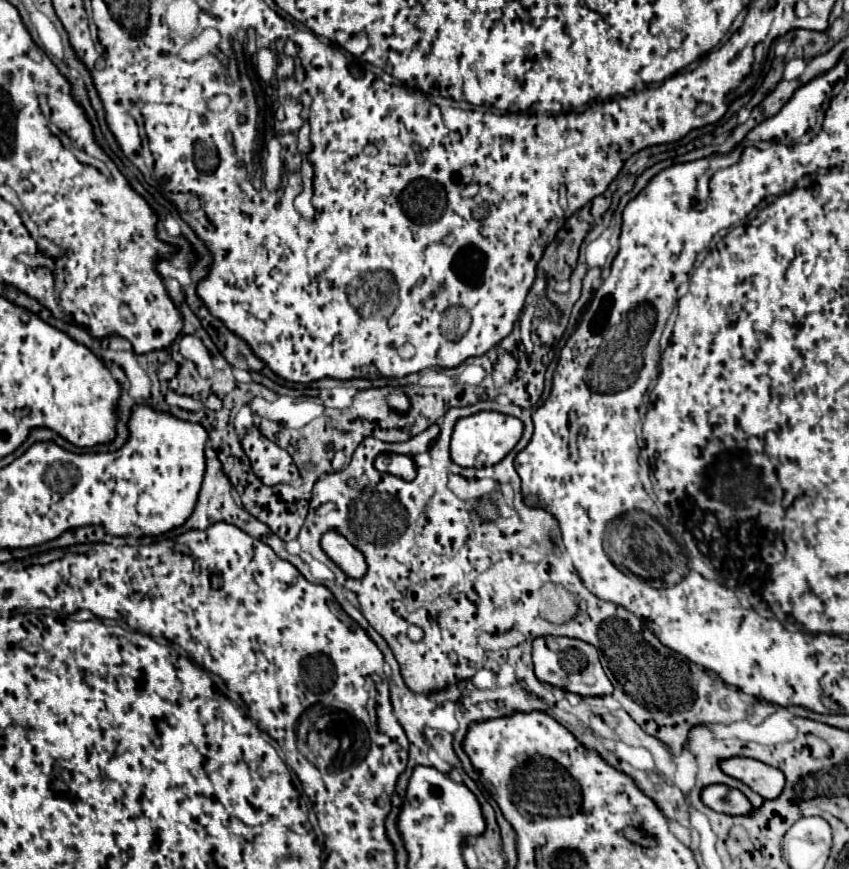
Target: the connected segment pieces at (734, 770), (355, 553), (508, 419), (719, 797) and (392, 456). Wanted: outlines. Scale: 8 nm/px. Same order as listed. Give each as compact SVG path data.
M729 757L729 759L721 759L719 767L723 769L723 773L743 781L765 799L777 797L781 793L781 785L785 783L785 775L779 769L757 759Z
M327 531L321 537L321 547L327 553L327 557L341 567L349 577L361 579L367 573L367 563L363 553L353 547L339 531Z
M479 411L475 415L463 417L457 421L451 437L451 459L459 467L491 467L499 463L521 439L523 423L517 417L497 413L497 411Z
M707 785L707 787L703 787L701 801L709 809L719 811L719 813L727 813L727 815L745 815L751 809L749 799L739 789L731 789L727 785Z
M381 453L375 459L375 469L383 471L383 473L391 473L397 475L401 479L411 481L415 477L415 463L409 455L399 455L399 453Z

